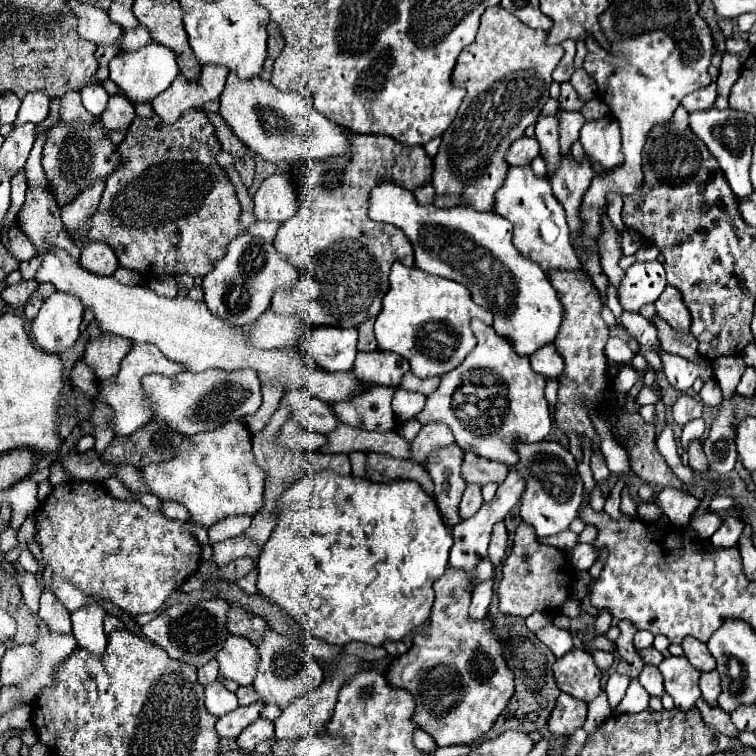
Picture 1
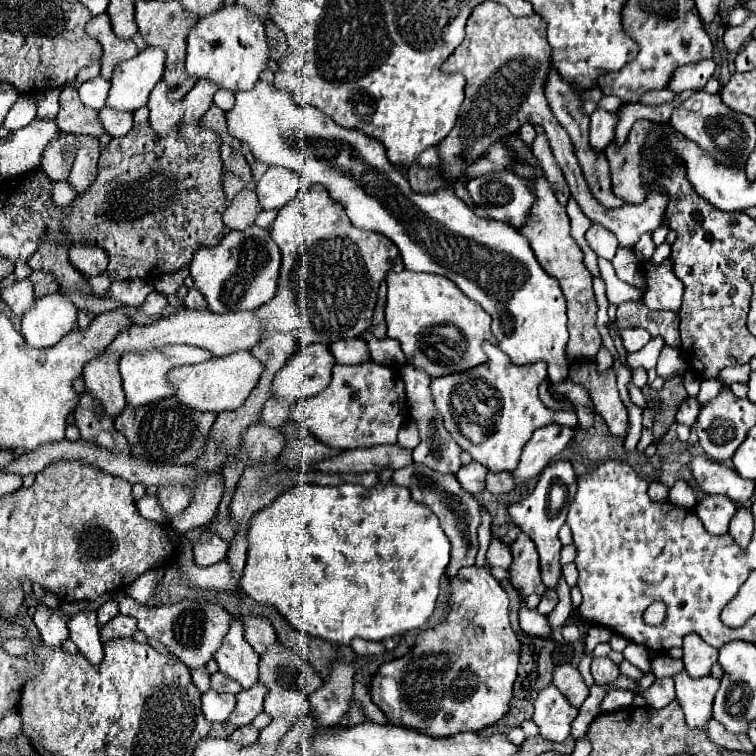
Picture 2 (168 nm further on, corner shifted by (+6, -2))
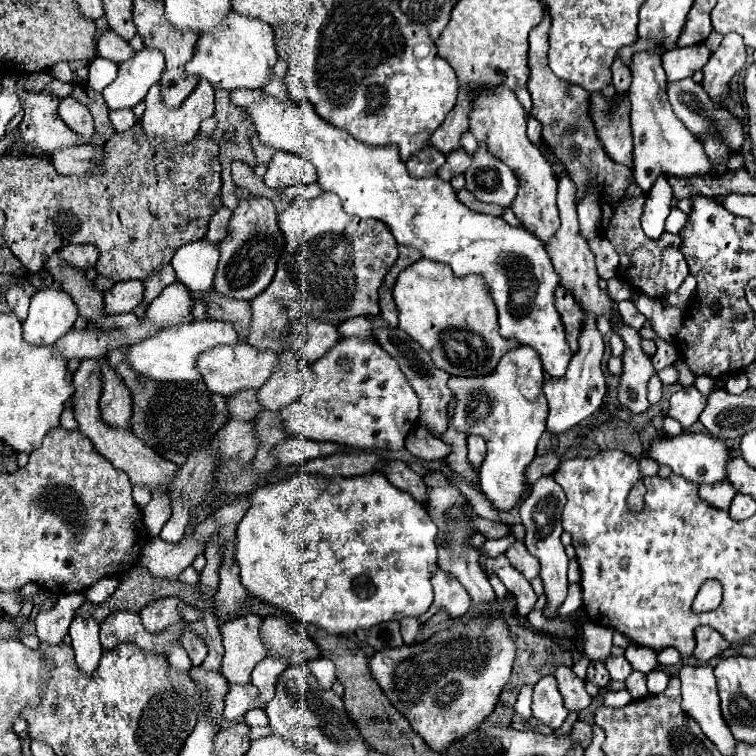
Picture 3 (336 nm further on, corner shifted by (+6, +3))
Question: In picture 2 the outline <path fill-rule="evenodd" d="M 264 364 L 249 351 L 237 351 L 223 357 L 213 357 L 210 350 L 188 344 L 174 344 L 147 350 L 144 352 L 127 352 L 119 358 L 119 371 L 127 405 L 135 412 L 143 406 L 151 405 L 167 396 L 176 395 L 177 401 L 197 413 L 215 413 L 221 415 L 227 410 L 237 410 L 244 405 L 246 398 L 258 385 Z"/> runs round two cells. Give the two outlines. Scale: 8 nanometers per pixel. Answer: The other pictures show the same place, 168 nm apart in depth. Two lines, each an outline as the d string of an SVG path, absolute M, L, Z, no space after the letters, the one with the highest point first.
M174 344L147 350L144 352L127 352L119 358L119 371L127 405L135 412L143 406L151 405L167 396L175 395L175 389L169 381L169 373L182 365L199 364L213 358L212 352L198 346Z
M237 351L223 357L213 357L199 364L176 367L169 373L169 381L175 389L177 401L197 413L221 415L227 410L237 410L258 385L264 364L249 351Z

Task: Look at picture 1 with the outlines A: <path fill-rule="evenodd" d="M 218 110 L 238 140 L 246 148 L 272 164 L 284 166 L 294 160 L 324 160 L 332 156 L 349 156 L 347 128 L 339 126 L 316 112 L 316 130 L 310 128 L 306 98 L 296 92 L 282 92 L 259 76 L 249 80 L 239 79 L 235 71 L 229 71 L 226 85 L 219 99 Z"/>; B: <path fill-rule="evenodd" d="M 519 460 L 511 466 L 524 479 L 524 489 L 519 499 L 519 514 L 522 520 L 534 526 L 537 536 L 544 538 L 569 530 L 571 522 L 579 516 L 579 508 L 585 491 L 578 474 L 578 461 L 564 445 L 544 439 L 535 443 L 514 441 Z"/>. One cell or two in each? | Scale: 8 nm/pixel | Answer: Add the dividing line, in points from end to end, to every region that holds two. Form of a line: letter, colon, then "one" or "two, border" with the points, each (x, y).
A: one
B: one

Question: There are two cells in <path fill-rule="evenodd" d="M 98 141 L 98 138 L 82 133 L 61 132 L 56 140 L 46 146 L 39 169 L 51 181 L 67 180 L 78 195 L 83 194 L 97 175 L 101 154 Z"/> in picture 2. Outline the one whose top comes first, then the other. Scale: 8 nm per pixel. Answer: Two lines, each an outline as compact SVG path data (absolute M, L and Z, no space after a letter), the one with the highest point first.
M61 132L42 153L39 169L53 182L67 180L76 157L75 134Z
M78 133L76 137L76 157L67 179L77 194L83 194L97 175L97 164L101 154L99 139Z

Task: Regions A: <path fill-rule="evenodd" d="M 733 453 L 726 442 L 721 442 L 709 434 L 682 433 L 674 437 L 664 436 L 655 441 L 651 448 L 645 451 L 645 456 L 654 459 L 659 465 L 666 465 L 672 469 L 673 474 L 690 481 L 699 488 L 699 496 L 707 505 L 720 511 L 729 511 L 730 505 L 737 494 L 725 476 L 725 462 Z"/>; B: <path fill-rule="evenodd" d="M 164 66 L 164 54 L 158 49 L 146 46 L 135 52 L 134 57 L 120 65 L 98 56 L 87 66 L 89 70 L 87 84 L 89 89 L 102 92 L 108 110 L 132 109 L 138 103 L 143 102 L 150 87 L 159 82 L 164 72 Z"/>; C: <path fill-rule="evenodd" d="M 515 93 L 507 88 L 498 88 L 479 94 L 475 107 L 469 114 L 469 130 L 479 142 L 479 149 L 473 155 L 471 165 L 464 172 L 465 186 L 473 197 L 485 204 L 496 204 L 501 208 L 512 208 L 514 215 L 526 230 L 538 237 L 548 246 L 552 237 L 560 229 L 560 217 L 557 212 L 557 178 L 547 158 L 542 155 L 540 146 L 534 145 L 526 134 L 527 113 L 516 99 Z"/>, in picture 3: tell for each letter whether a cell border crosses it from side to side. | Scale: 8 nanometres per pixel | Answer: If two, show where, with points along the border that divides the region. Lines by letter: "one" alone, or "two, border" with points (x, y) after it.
A: two, border (725, 480), (703, 484), (699, 488)
B: two, border (118, 65), (115, 77), (102, 92)
C: two, border (479, 142), (482, 141), (487, 150), (499, 158), (517, 179), (518, 191), (511, 207)

